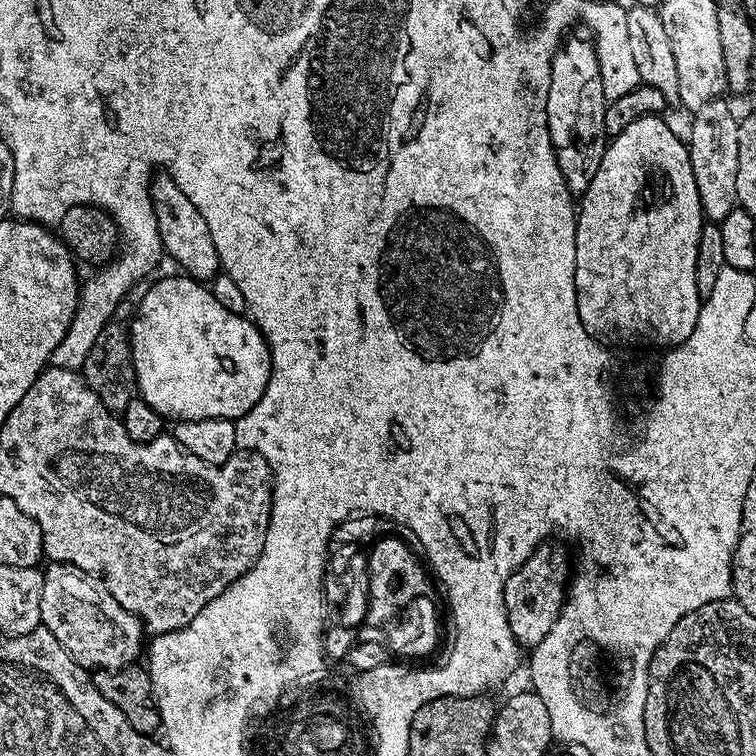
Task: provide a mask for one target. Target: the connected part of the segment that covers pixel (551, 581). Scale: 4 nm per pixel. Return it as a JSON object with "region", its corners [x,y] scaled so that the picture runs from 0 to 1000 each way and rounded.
{"region":[[[730,718],[710,722],[701,738],[696,738],[696,743],[690,743],[690,749],[667,767],[667,806],[672,827],[684,852],[698,860],[708,857],[717,844],[722,844],[722,839],[728,839],[746,806],[749,784],[754,778],[753,731],[750,735],[743,721]]]}

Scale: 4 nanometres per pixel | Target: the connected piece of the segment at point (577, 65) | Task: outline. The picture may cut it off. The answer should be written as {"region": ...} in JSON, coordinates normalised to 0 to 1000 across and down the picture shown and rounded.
{"region":[[[753,46],[730,73],[728,114],[722,124],[722,156],[728,188],[738,225],[751,253],[771,257],[791,226],[791,214],[802,194],[802,134],[798,127],[798,98],[792,74],[782,52]]]}

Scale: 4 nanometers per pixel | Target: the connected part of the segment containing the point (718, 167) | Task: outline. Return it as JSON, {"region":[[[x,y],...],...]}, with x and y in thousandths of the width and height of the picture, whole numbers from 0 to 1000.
{"region":[[[958,130],[934,135],[914,155],[915,171],[907,175],[913,220],[918,220],[918,241],[923,241],[923,262],[937,294],[951,294],[976,272],[976,153],[968,149]]]}

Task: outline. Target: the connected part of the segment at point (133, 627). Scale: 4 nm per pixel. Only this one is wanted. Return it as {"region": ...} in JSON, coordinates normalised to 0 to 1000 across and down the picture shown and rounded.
{"region":[[[69,743],[62,749],[65,751],[57,753],[56,829],[66,833],[79,853],[114,885],[164,884],[181,877],[193,857],[193,837],[185,819],[146,786],[132,763],[97,746]]]}

